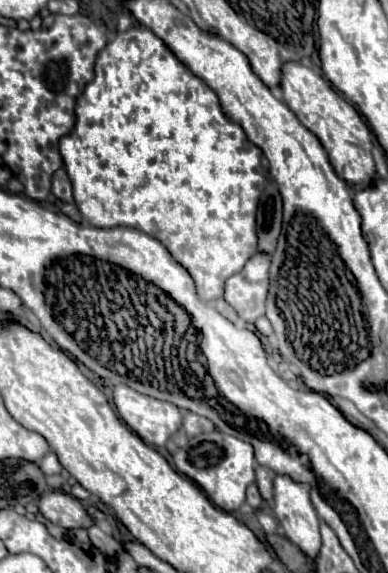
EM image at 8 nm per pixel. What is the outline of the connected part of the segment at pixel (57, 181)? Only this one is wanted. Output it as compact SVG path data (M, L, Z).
M65 169L55 171L55 175L53 175L53 183L51 183L51 191L53 191L53 195L55 195L57 199L61 199L61 201L65 201L65 203L71 203L71 201L73 201L71 181L69 181Z

